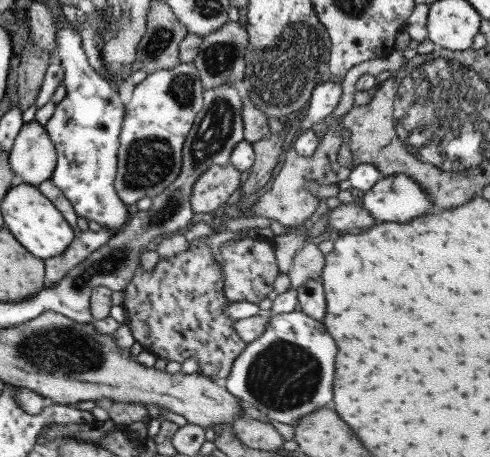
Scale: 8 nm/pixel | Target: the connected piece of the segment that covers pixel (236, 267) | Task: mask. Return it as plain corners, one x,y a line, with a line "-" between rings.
245,237
241,240
227,241
221,245
220,249
224,259
223,292
228,302
248,301
259,304
260,301
266,299
273,290
276,277
280,274
272,240

